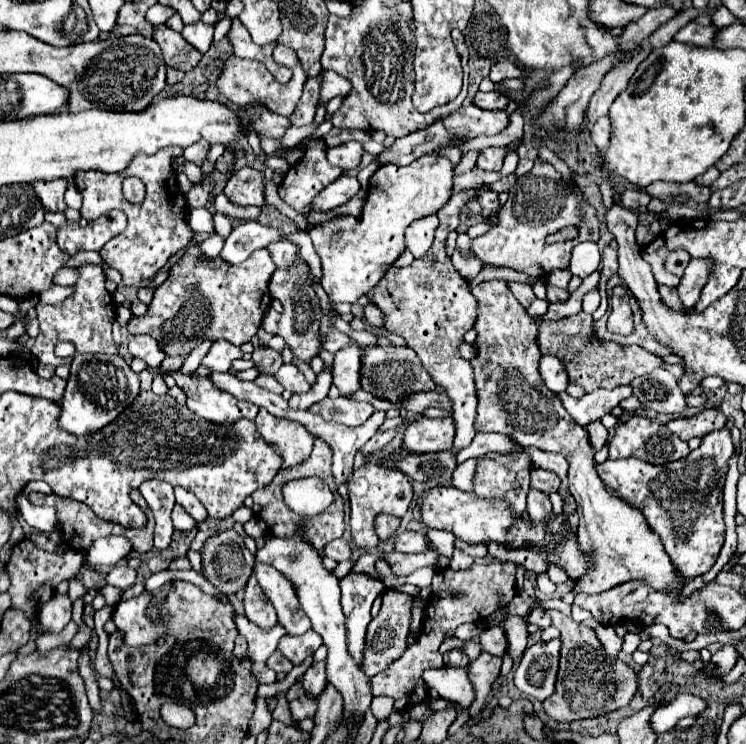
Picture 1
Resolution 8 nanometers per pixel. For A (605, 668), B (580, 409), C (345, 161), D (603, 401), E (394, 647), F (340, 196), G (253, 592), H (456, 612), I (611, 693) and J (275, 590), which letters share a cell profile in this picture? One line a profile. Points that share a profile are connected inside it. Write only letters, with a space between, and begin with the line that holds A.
A I
B D
C
E
F
G
H
J

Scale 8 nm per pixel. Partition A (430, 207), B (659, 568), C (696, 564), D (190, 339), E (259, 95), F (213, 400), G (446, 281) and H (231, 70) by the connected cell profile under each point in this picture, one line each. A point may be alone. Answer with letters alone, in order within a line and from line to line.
A
B
C
D
E H
F
G

